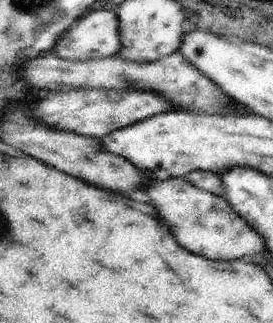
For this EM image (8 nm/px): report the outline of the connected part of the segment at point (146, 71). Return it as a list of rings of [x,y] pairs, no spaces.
[[[179,50],[148,64],[135,64],[129,60],[120,60],[115,56],[98,60],[73,61],[57,58],[49,53],[45,54],[45,57],[27,61],[27,69],[25,69],[25,63],[21,61],[19,79],[27,81],[27,85],[33,89],[37,87],[49,93],[68,92],[73,89],[92,90],[93,88],[119,91],[129,88],[153,90],[164,95],[175,105],[177,111],[247,115],[239,109],[237,101],[233,101],[218,85],[192,66]]]

